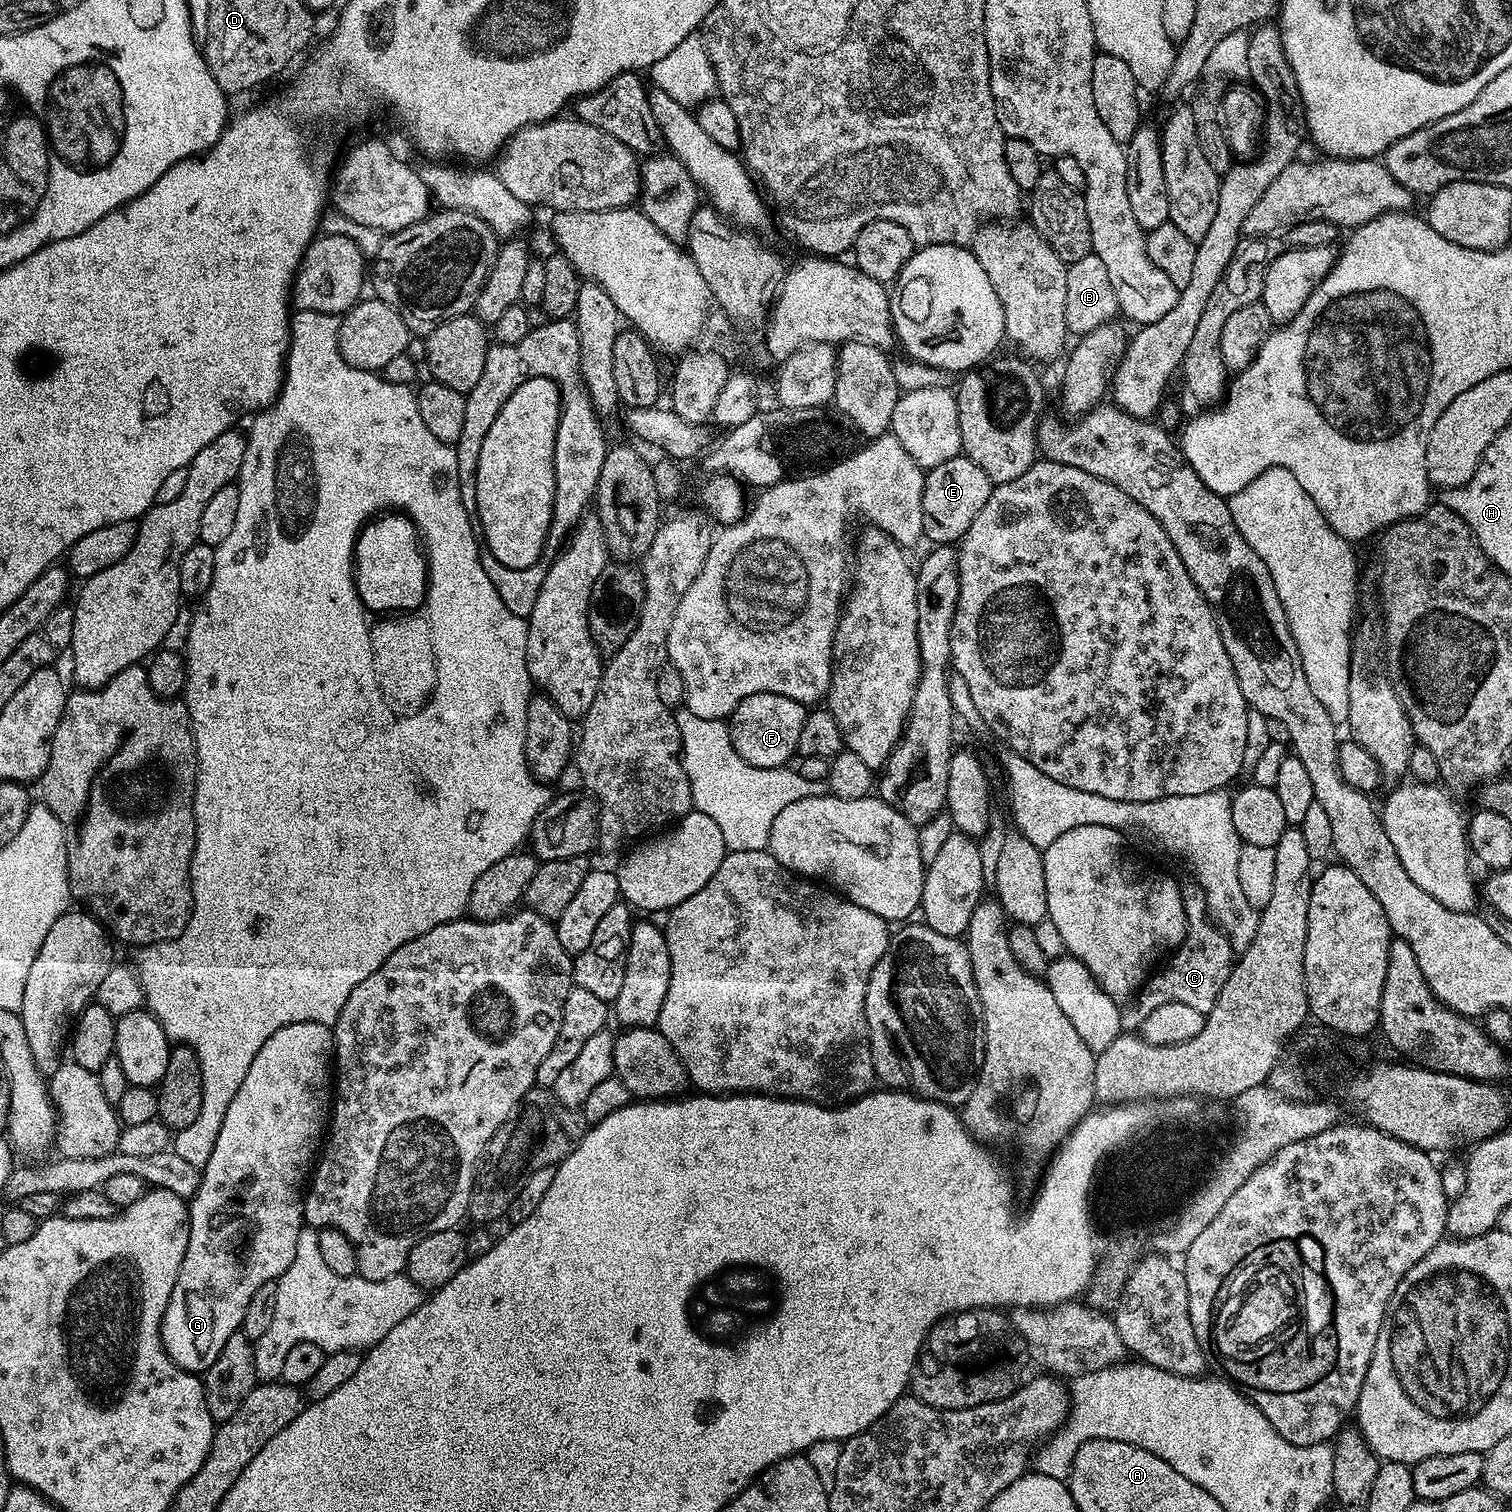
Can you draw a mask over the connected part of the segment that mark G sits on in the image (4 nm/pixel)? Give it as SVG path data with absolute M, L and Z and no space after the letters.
M298 1022L290 1026L282 1026L282 1030L266 1038L266 1046L262 1046L254 1062L250 1062L250 1070L242 1086L238 1086L238 1094L234 1094L234 1102L228 1104L226 1118L222 1118L222 1130L218 1130L218 1138L214 1142L214 1154L210 1154L210 1158L205 1161L200 1173L200 1185L188 1204L190 1238L186 1246L186 1254L182 1258L180 1273L174 1282L174 1290L170 1294L170 1302L166 1302L164 1321L160 1323L160 1337L164 1343L164 1349L168 1357L176 1363L177 1368L203 1374L214 1362L214 1358L218 1358L222 1346L226 1346L226 1338L230 1338L230 1334L241 1331L246 1306L250 1306L250 1298L254 1298L254 1290L258 1290L258 1286L279 1280L281 1274L290 1266L290 1262L294 1262L298 1234L301 1228L305 1227L302 1193L313 1171L314 1161L321 1151L322 1137L325 1135L326 1125L330 1120L330 1109L334 1099L334 1068L330 1063L333 1052L334 1032L329 1025L318 1022Z

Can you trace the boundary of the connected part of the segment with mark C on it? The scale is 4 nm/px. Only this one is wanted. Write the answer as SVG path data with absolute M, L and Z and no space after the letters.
M1189 882L1188 885L1185 883L1180 893L1188 923L1184 941L1171 953L1170 959L1163 967L1153 971L1145 979L1134 999L1120 1008L1120 1026L1125 1033L1135 1033L1152 1010L1157 1010L1158 1006L1167 1003L1182 1003L1191 1009L1208 1013L1218 1002L1218 994L1222 994L1222 986L1226 986L1226 978L1230 978L1232 973L1234 949L1224 931L1208 915L1206 894L1195 882Z

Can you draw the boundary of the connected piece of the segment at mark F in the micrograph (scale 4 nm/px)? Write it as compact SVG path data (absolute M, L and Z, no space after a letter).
M750 694L738 702L726 723L730 730L730 738L734 742L734 750L742 754L746 762L755 768L783 768L789 763L791 756L797 755L798 738L802 734L802 722L806 722L809 709L805 705L794 702L794 698L786 698L782 694Z

